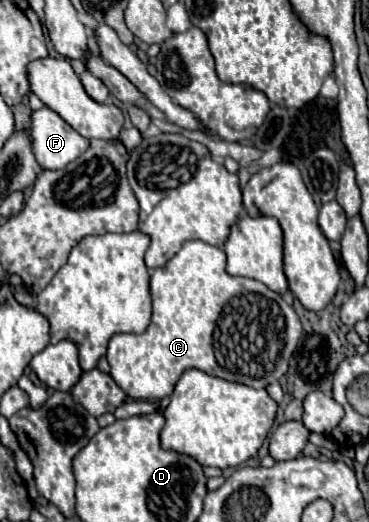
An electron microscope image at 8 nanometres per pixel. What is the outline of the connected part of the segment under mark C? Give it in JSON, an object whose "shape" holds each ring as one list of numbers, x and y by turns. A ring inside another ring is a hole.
{"shape":[[202,240,184,242,180,252,152,272,150,294,154,304,152,320,146,332,114,334,108,342,106,358,110,362,110,376,128,396,136,400,162,400,172,394,182,372,190,368,198,368,210,376,240,382,252,388,266,388,286,374,288,362,302,334,302,324,294,308,262,282,230,276,226,272,226,256,222,248,210,246]]}

